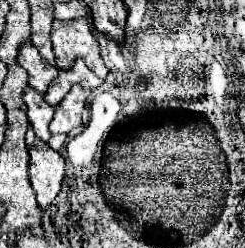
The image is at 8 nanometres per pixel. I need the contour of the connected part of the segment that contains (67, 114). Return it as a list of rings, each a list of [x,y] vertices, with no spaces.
[[[74,85],[70,93],[56,107],[54,119],[50,123],[50,133],[70,133],[72,129],[82,125],[82,113],[86,109],[86,97],[90,91],[82,89],[82,85]]]

